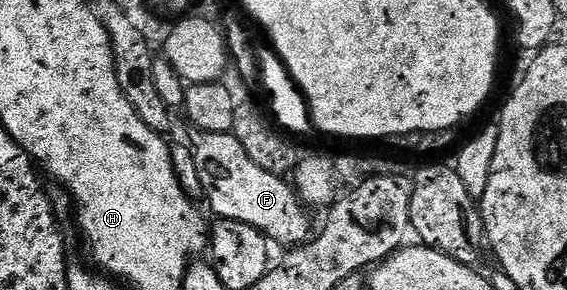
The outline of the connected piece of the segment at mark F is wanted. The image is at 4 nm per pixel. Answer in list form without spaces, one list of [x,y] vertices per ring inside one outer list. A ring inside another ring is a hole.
[[[199,133],[194,137],[195,175],[207,194],[208,205],[216,211],[215,215],[220,220],[244,222],[259,230],[275,245],[302,245],[312,238],[308,208],[298,190],[284,176],[265,173],[261,165],[253,165],[249,153],[241,149],[241,141],[237,141],[234,133]],[[223,183],[239,183],[239,187],[226,187]]]

